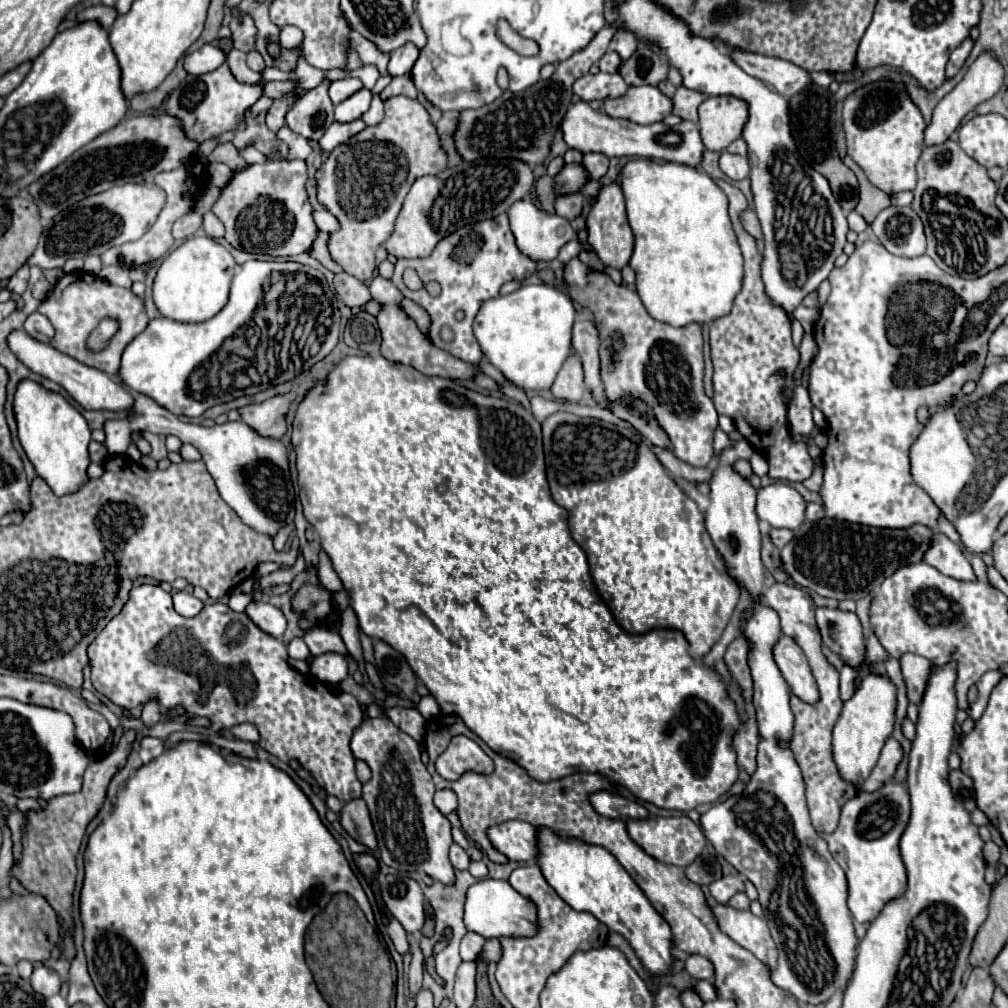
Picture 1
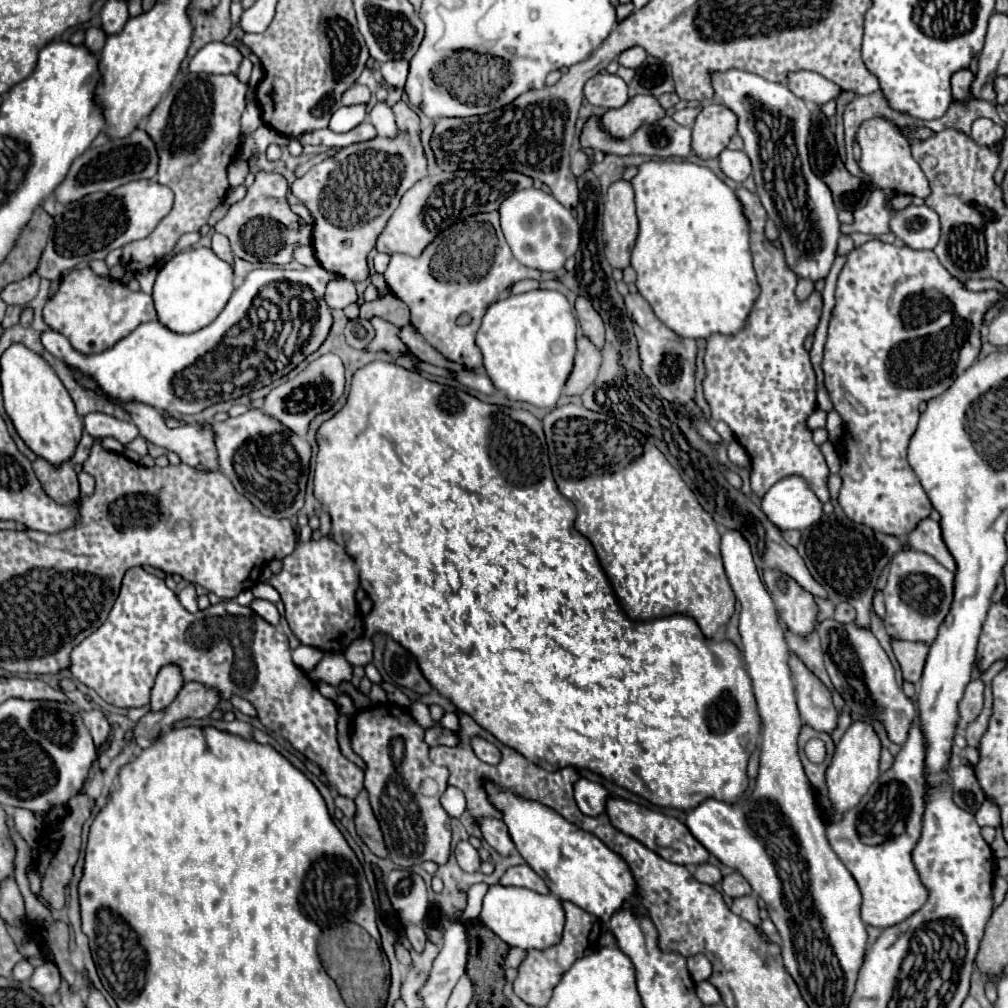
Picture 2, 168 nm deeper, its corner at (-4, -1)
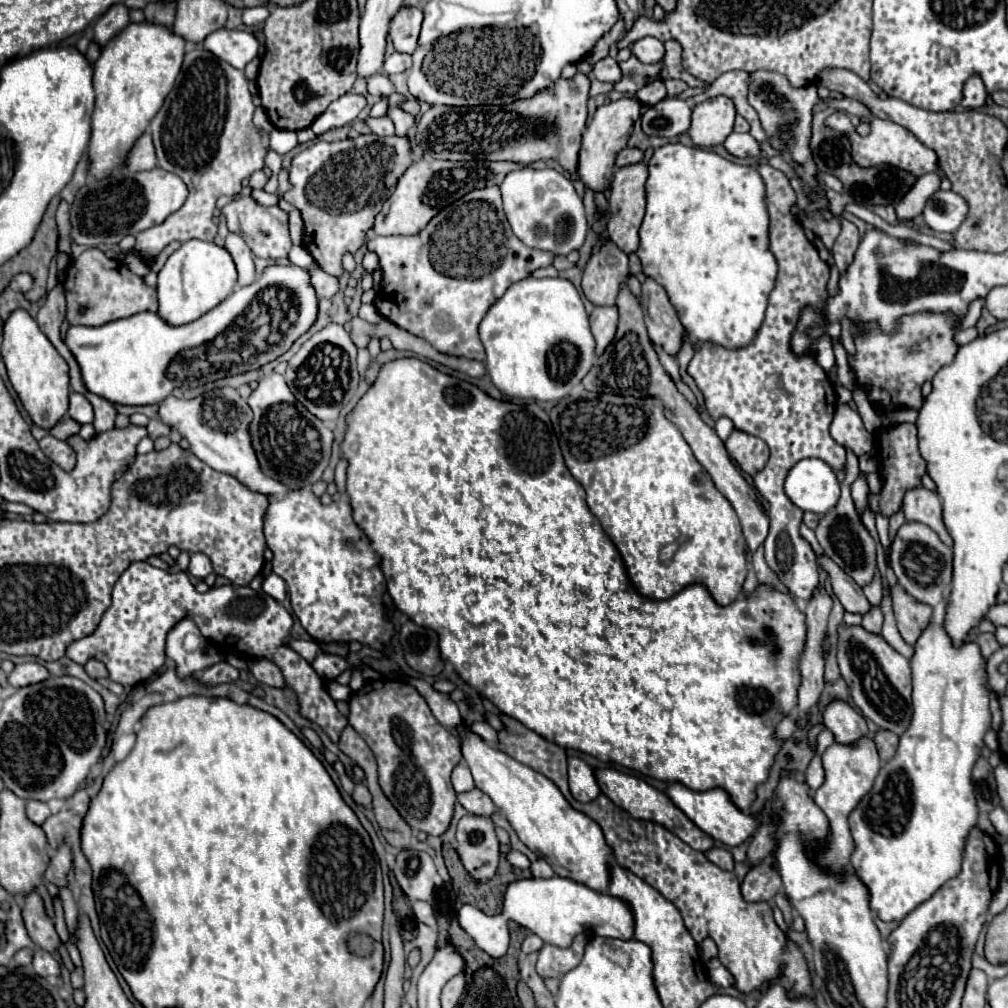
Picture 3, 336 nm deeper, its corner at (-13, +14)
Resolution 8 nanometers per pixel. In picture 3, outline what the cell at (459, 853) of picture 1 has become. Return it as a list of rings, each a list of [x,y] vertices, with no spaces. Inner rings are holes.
[[[479,815],[463,817],[457,825],[457,853],[473,879],[491,879],[499,863],[499,839],[493,821]]]

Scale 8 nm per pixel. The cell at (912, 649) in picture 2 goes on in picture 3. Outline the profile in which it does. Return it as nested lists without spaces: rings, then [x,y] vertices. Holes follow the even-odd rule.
[[[899,585],[891,589],[891,599],[893,599],[893,615],[901,637],[905,639],[905,643],[915,645],[923,629],[933,621],[933,609],[929,605],[913,601],[913,597],[909,597]]]

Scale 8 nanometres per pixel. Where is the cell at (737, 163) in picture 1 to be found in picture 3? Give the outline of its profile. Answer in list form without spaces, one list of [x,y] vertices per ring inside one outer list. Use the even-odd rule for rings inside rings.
[[[731,133],[727,139],[725,139],[725,149],[739,157],[739,159],[745,159],[745,157],[757,157],[761,153],[759,149],[759,143],[749,135],[749,133]]]

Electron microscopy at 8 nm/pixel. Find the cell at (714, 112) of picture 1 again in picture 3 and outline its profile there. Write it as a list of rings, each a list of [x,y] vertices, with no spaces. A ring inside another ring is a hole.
[[[719,95],[693,107],[693,119],[689,135],[699,147],[715,147],[727,139],[733,131],[735,105],[729,97]]]

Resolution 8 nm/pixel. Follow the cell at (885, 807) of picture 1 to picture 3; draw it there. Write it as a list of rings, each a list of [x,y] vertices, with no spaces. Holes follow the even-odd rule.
[[[931,623],[923,631],[919,641],[915,643],[915,655],[911,659],[911,669],[913,669],[913,719],[911,719],[911,725],[901,735],[901,743],[899,743],[895,757],[891,761],[883,763],[883,767],[875,779],[873,789],[859,801],[859,805],[849,815],[849,827],[851,827],[853,841],[855,841],[855,851],[851,853],[849,863],[853,865],[855,873],[863,879],[863,883],[869,887],[869,893],[871,893],[869,905],[877,913],[877,917],[883,921],[901,921],[909,911],[913,911],[917,905],[927,901],[945,881],[949,881],[951,877],[955,877],[961,871],[965,837],[967,837],[969,829],[973,829],[977,825],[977,805],[975,805],[973,785],[971,785],[971,769],[979,757],[979,747],[983,747],[983,735],[991,727],[991,713],[989,713],[989,691],[985,689],[985,681],[987,681],[985,659],[981,657],[979,647],[975,645],[975,637],[977,637],[977,631],[971,631],[969,639],[959,649],[955,649],[941,623]]]

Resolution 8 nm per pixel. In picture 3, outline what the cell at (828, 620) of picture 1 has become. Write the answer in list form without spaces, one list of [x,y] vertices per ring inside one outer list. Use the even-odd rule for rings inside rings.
[[[841,623],[837,629],[837,663],[859,711],[875,725],[895,735],[905,733],[913,715],[913,683],[909,661],[899,655],[881,635],[869,633],[861,625]]]

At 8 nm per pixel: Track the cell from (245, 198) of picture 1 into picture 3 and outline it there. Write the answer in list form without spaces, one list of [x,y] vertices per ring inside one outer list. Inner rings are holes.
[[[251,195],[249,197],[241,197],[237,203],[229,203],[221,209],[221,213],[227,219],[227,227],[229,231],[241,235],[245,239],[245,243],[249,245],[249,249],[257,255],[257,257],[265,257],[265,259],[279,259],[279,257],[287,257],[293,243],[289,237],[289,215],[287,211],[283,211],[279,205],[273,207],[265,207],[259,205]]]

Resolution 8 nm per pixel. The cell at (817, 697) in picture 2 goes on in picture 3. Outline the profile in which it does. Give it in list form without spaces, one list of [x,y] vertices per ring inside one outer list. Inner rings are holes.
[[[835,697],[823,709],[823,723],[835,735],[837,743],[855,743],[859,737],[867,735],[865,717],[855,711],[849,703]]]

